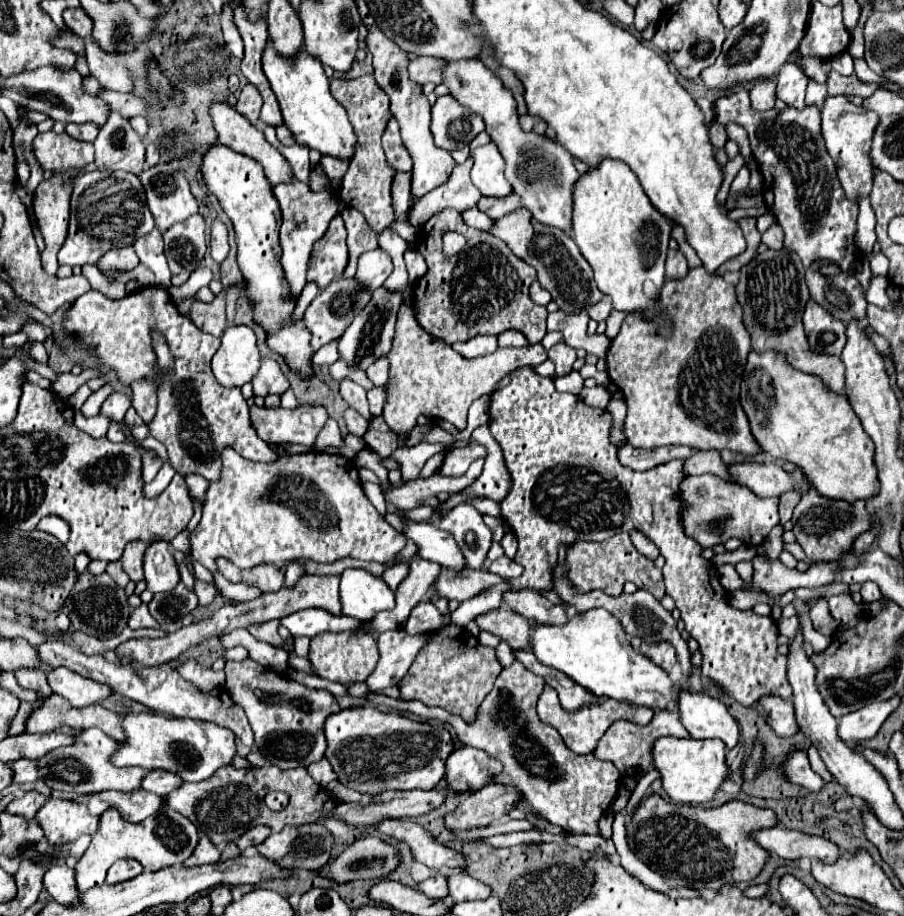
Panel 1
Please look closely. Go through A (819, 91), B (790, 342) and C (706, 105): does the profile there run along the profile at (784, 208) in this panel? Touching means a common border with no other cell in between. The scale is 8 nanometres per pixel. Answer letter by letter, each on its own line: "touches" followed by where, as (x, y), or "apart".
A: touches (814, 104)
B: touches (797, 256)
C: touches (714, 111)

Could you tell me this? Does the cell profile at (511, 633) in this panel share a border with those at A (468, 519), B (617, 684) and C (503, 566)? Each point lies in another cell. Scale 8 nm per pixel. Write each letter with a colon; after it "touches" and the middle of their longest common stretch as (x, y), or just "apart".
A: apart
B: touches (529, 635)
C: apart

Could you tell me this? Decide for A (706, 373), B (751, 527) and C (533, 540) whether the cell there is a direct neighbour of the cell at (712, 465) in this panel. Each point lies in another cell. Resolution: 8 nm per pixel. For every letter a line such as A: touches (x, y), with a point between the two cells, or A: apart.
A: touches (710, 448)
B: touches (710, 474)
C: touches (684, 468)

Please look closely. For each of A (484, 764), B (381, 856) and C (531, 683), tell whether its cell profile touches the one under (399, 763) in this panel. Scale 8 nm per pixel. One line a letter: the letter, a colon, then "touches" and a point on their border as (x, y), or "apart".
A: touches (446, 760)
B: apart
C: touches (404, 714)

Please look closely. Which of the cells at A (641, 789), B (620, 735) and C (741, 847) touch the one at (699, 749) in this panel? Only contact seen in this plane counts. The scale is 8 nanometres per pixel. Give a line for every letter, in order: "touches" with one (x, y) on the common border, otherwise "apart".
A: touches (658, 771)
B: touches (665, 736)
C: touches (685, 803)

